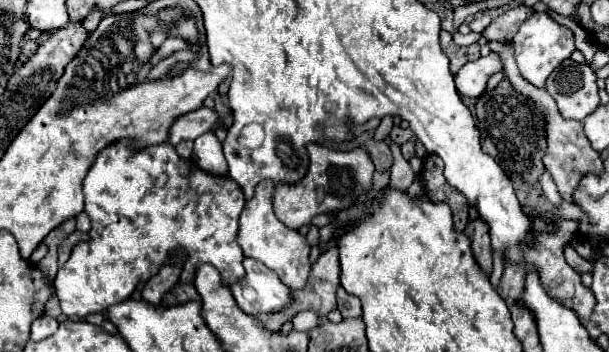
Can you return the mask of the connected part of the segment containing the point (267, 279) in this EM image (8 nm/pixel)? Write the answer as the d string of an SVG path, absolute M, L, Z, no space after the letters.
M245 257L243 265L247 269L247 275L241 283L231 287L231 293L247 315L279 313L293 303L291 289L285 287L281 279L277 279L277 273L269 271L265 265L249 257Z

